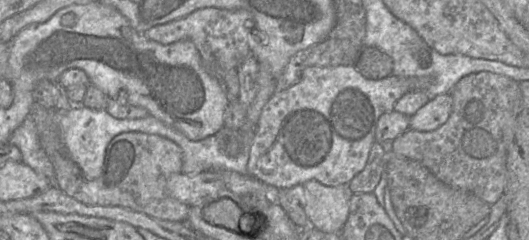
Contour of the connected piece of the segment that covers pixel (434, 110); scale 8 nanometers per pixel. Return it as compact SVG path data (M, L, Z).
M451 93L440 94L430 100L410 117L409 128L421 132L433 131L443 125L452 111Z

